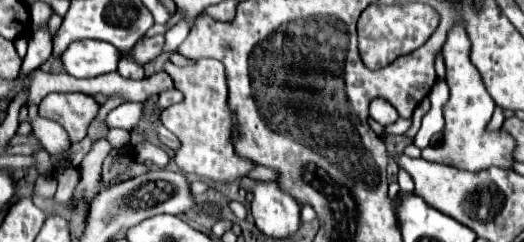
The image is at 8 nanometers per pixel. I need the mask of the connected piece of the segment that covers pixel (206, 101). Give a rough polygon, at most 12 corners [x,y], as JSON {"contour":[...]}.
{"contour":[[182,68],[162,124],[184,174],[232,184],[256,164],[234,148],[226,70]]}

